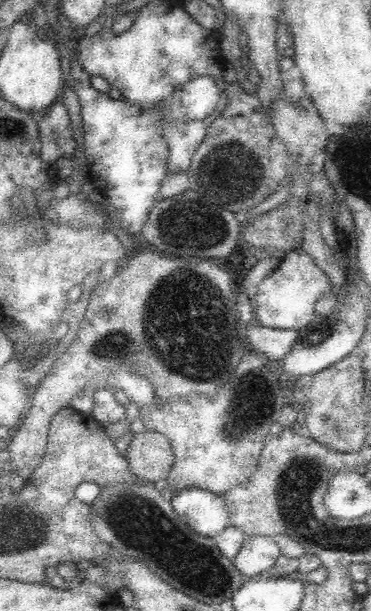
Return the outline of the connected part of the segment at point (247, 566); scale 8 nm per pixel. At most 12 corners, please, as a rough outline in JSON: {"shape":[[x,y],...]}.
{"shape":[[247,536],[233,564],[253,578],[280,555],[273,537]]}

